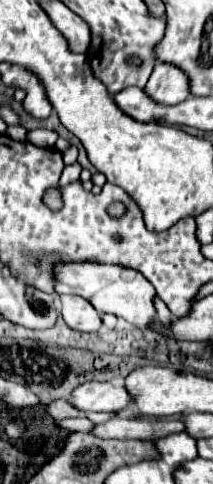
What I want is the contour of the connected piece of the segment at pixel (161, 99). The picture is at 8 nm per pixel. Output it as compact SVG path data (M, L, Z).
M158 62L158 66L152 70L144 92L156 102L156 104L178 104L190 96L186 86L186 76L176 66L164 66Z

